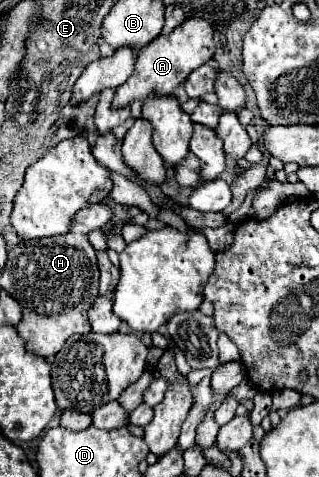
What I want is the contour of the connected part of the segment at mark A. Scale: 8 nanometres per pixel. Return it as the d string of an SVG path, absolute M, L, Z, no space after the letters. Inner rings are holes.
M202 16L186 18L170 34L160 34L148 46L138 50L138 60L136 60L136 68L134 68L132 76L122 86L116 88L114 108L122 108L126 104L132 104L134 100L146 100L154 92L172 94L178 86L182 86L182 82L186 80L186 74L190 74L190 70L196 70L198 66L206 64L214 56L214 50L216 50L214 26Z

